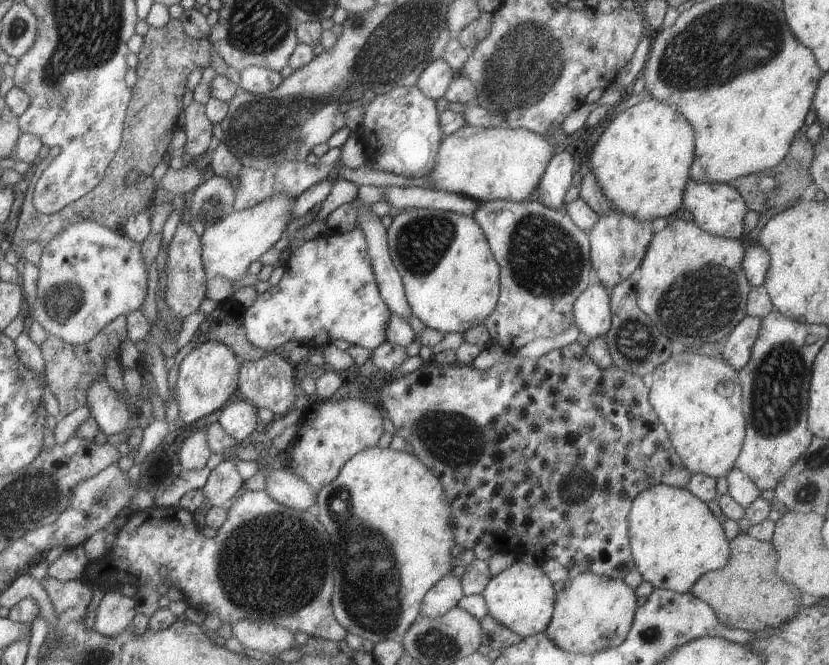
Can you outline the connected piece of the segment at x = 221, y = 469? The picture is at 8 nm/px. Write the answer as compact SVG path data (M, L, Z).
M224 460L210 470L207 481L201 488L204 495L203 502L207 502L209 507L222 507L243 484L232 462Z

